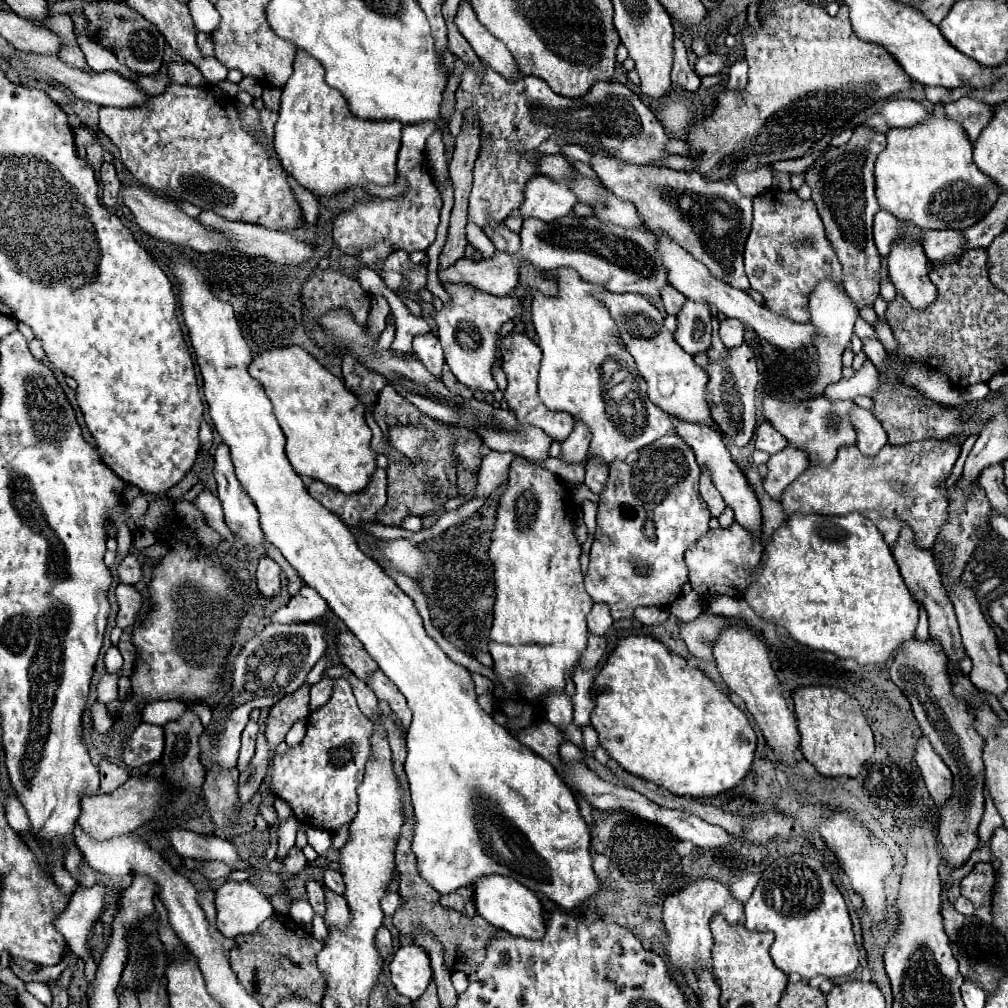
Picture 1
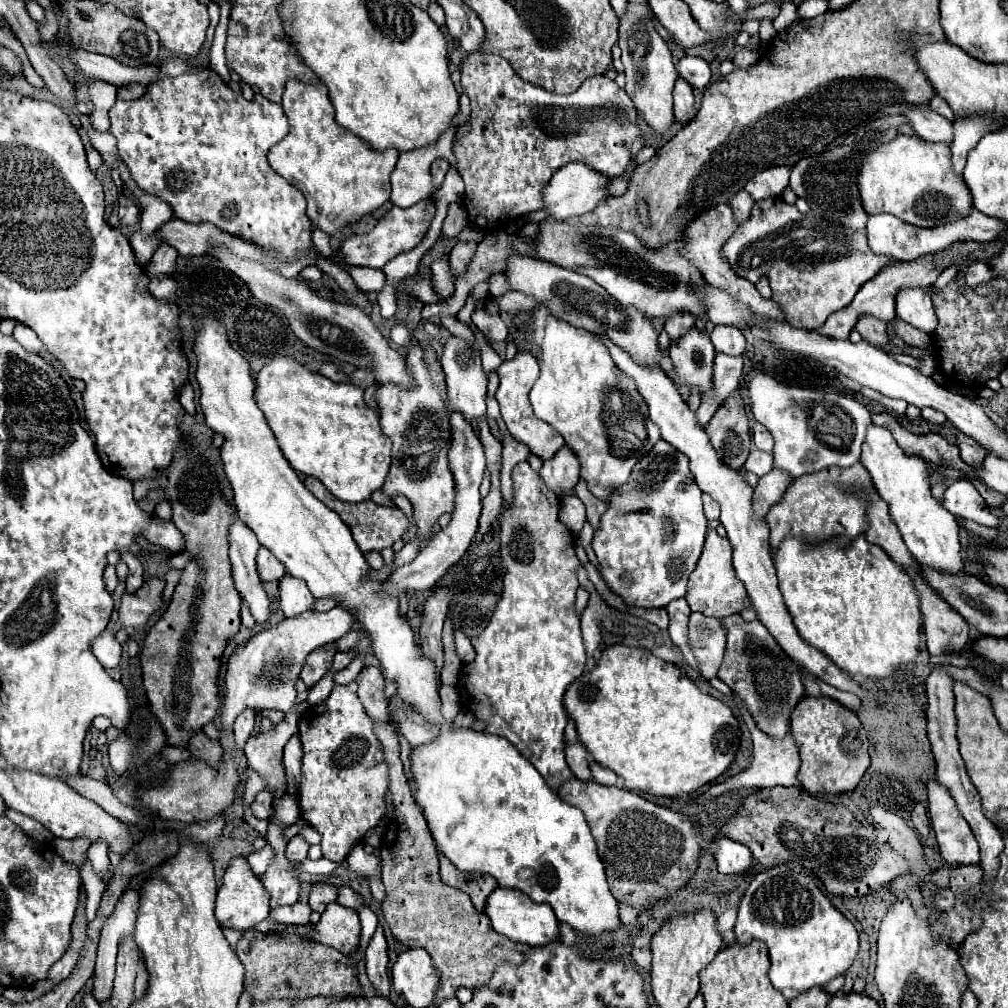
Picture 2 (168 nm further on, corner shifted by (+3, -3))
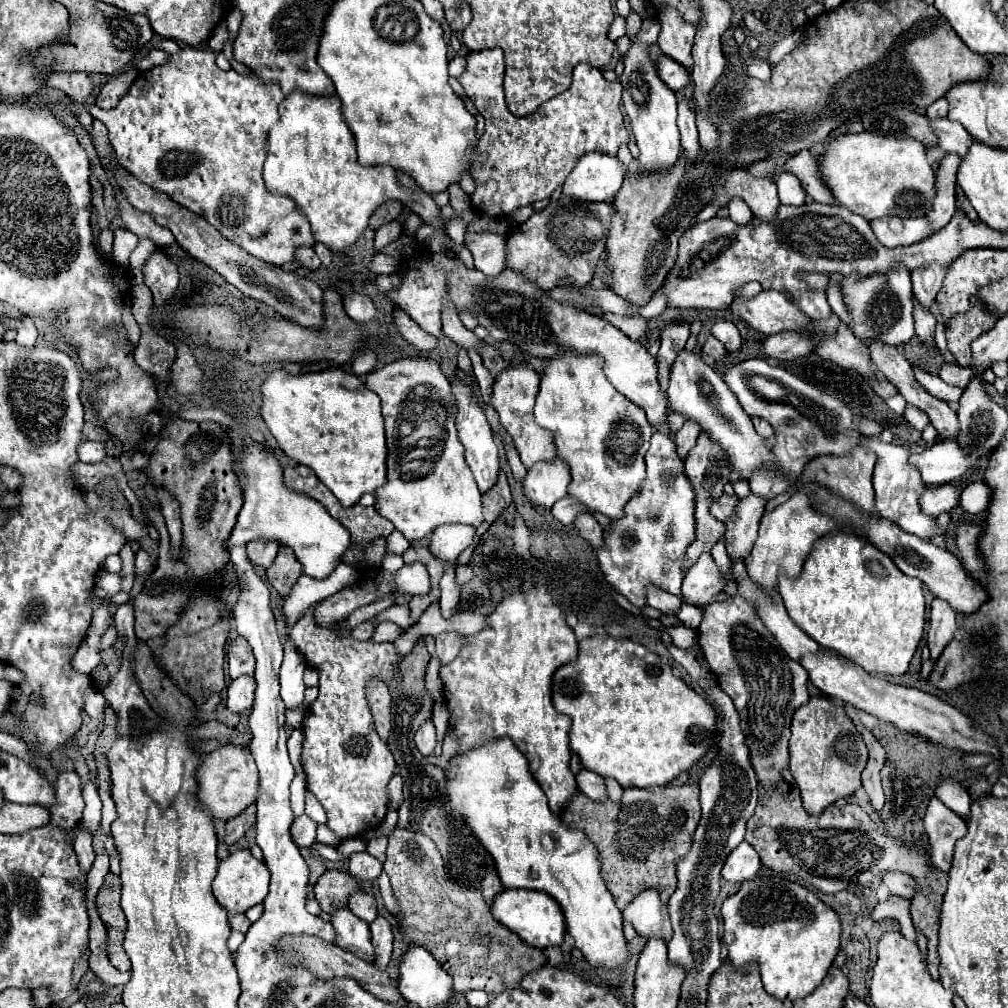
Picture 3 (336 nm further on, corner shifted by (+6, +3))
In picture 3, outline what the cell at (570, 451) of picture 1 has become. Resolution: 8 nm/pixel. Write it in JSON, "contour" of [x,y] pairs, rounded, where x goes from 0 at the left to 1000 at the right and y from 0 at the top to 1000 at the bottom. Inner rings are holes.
{"contour":[[[536,457],[530,465],[524,465],[522,475],[518,477],[520,493],[528,503],[546,505],[554,495],[563,491],[565,467],[558,457],[540,459]]]}

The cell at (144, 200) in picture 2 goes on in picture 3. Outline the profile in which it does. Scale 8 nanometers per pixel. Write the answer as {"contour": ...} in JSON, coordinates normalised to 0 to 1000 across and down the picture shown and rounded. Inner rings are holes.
{"contour":[[[139,237],[139,239],[137,239],[137,245],[133,247],[133,251],[131,251],[131,255],[129,255],[129,265],[141,265],[141,263],[147,259],[147,255],[151,253],[153,247],[155,247],[153,241],[149,241],[149,239],[145,239],[145,237]]]}

